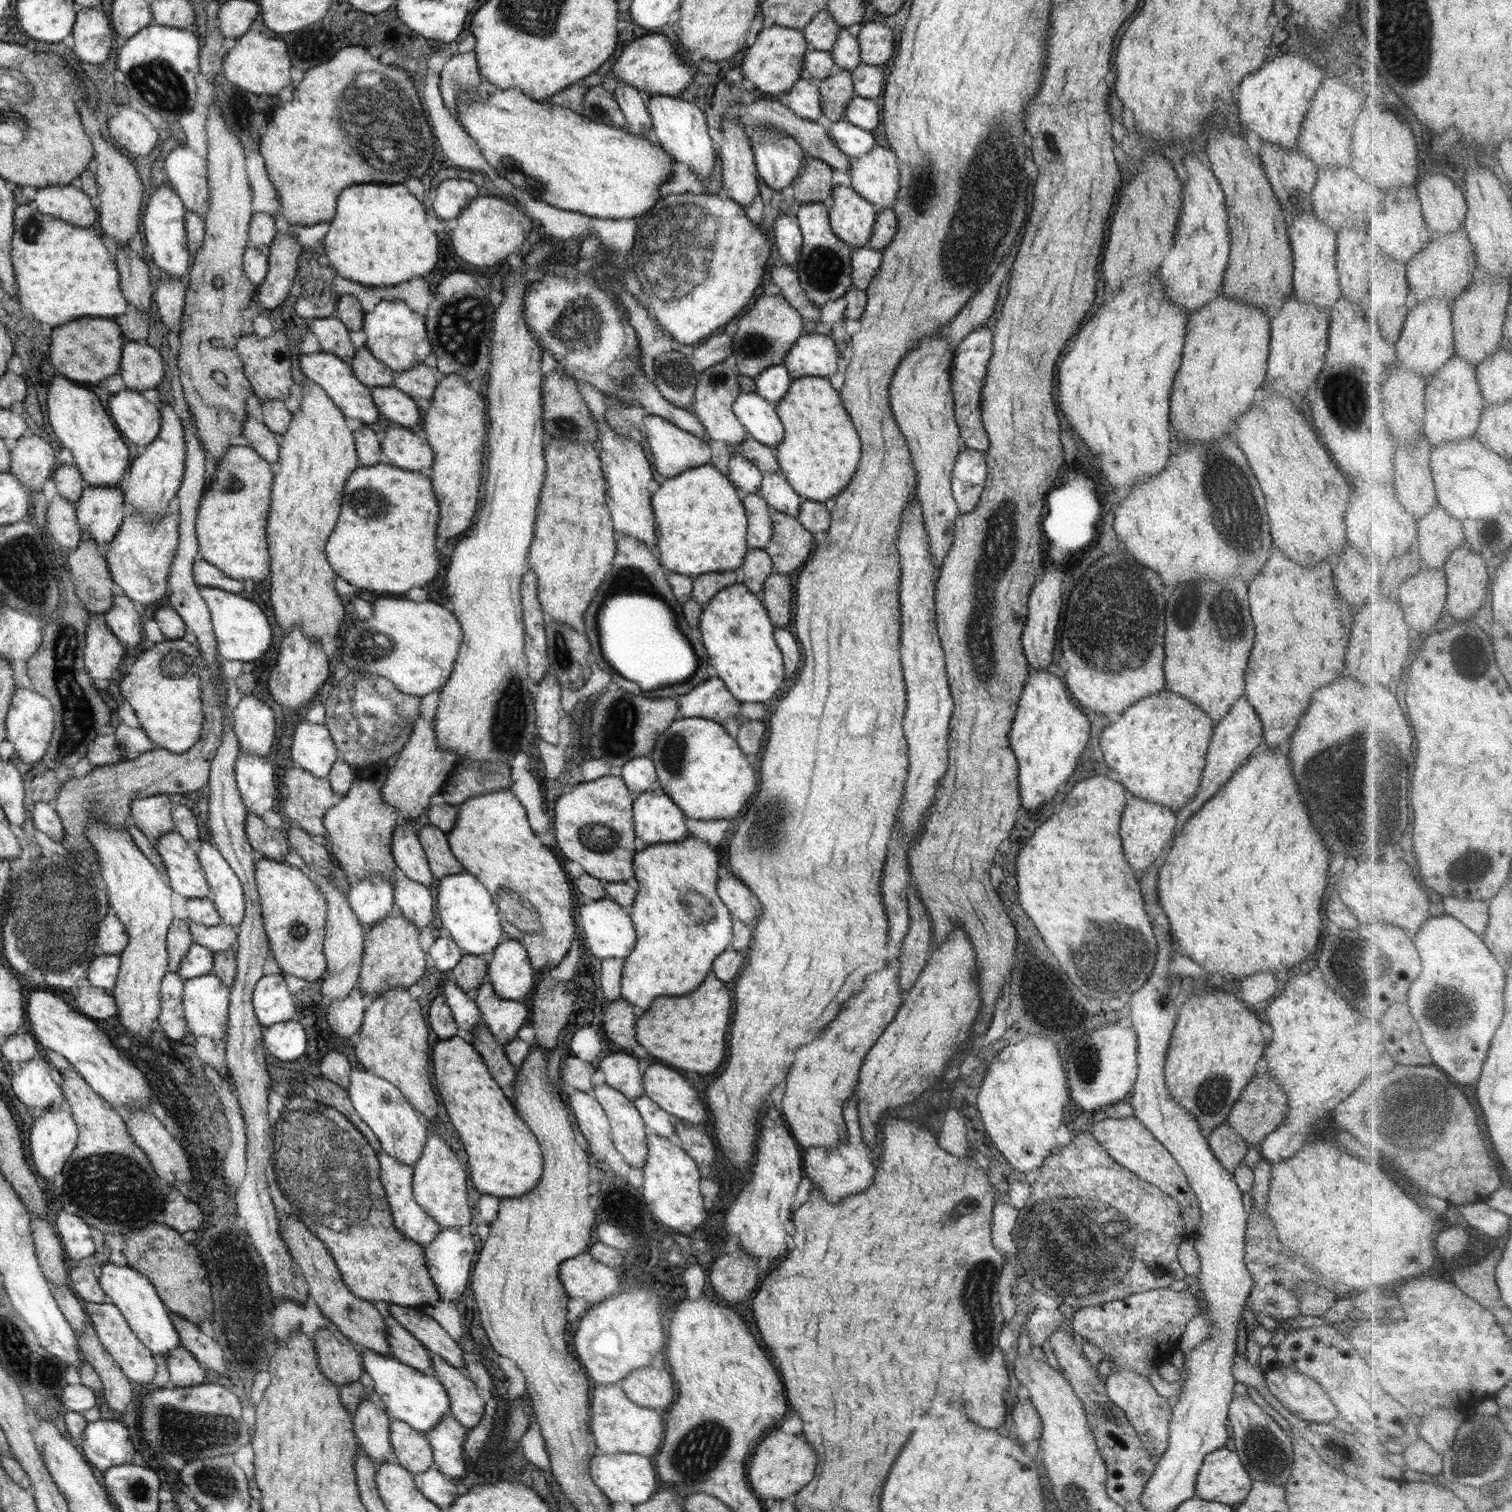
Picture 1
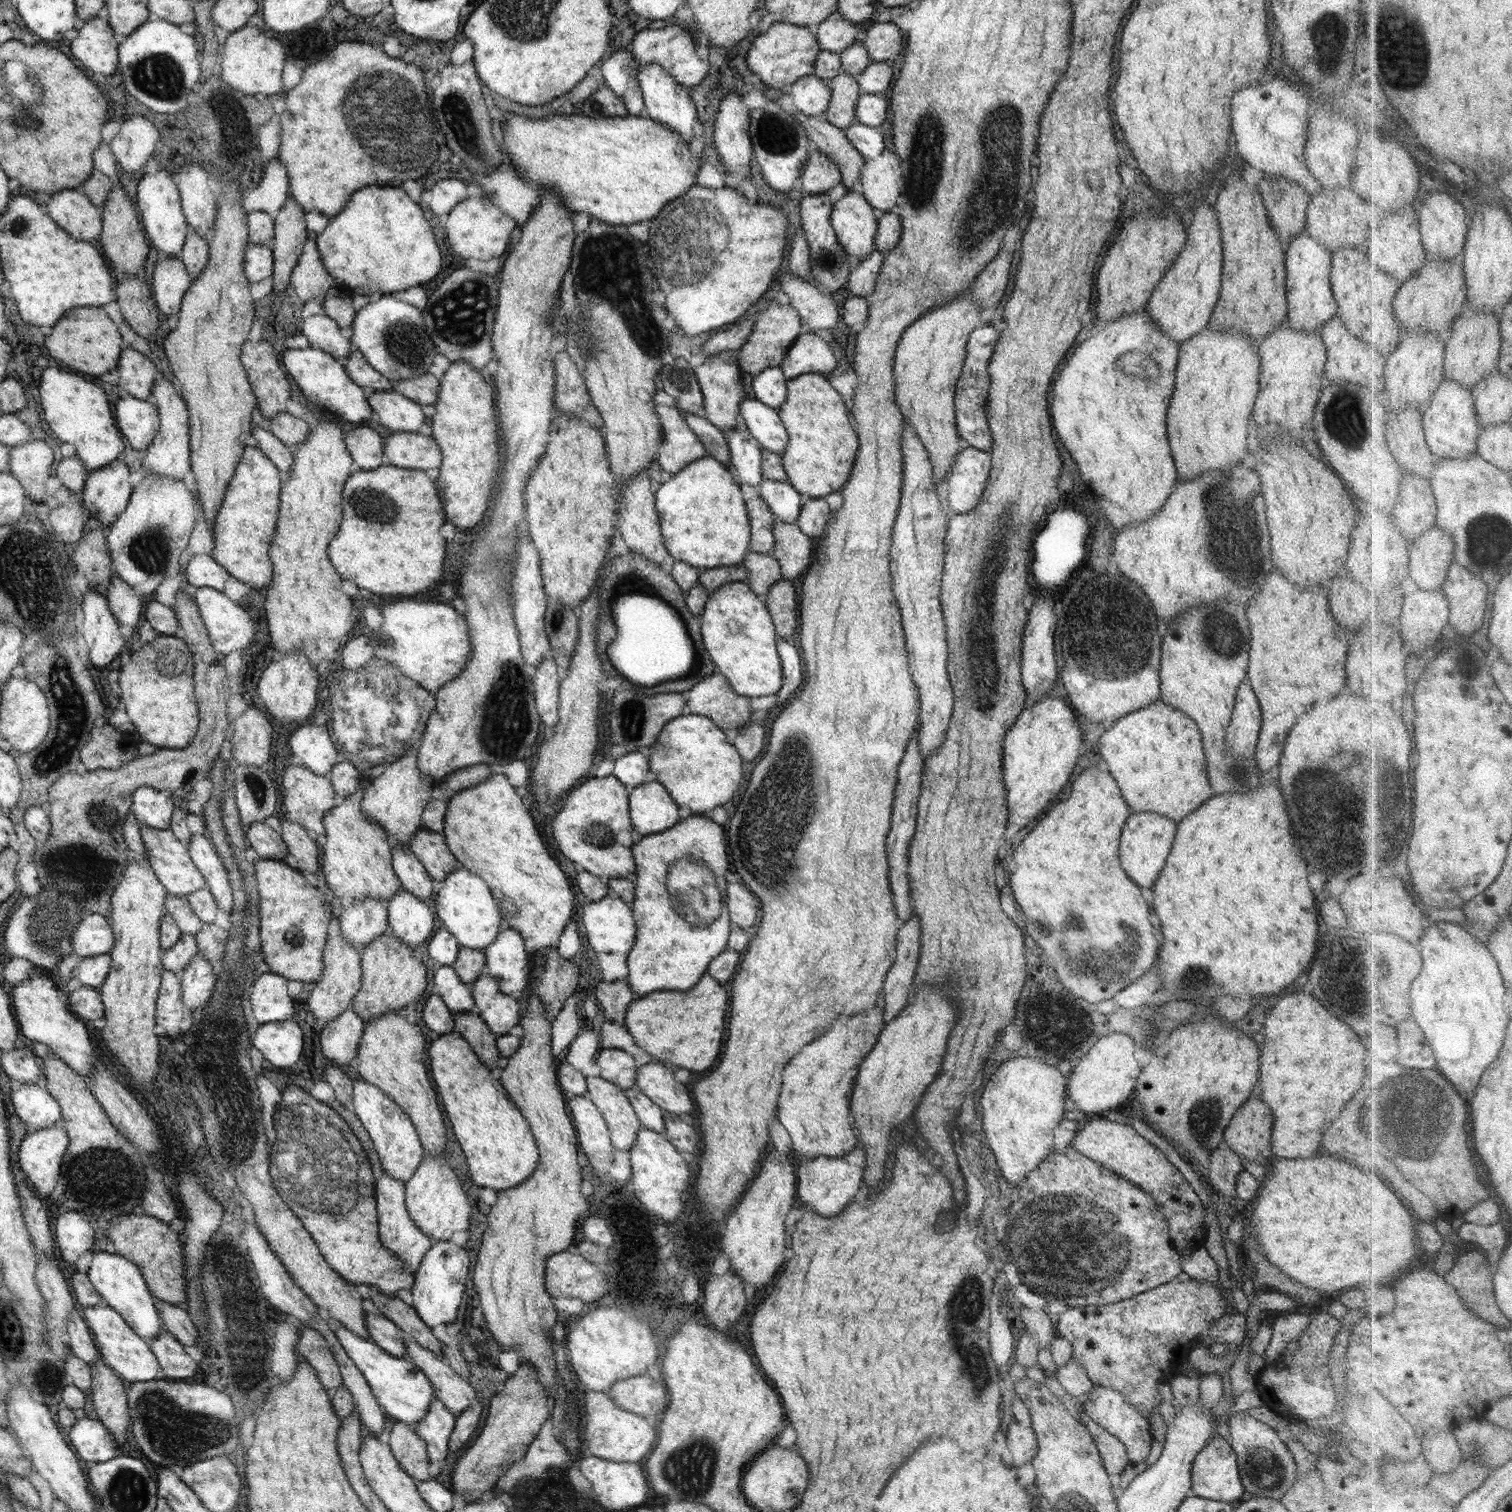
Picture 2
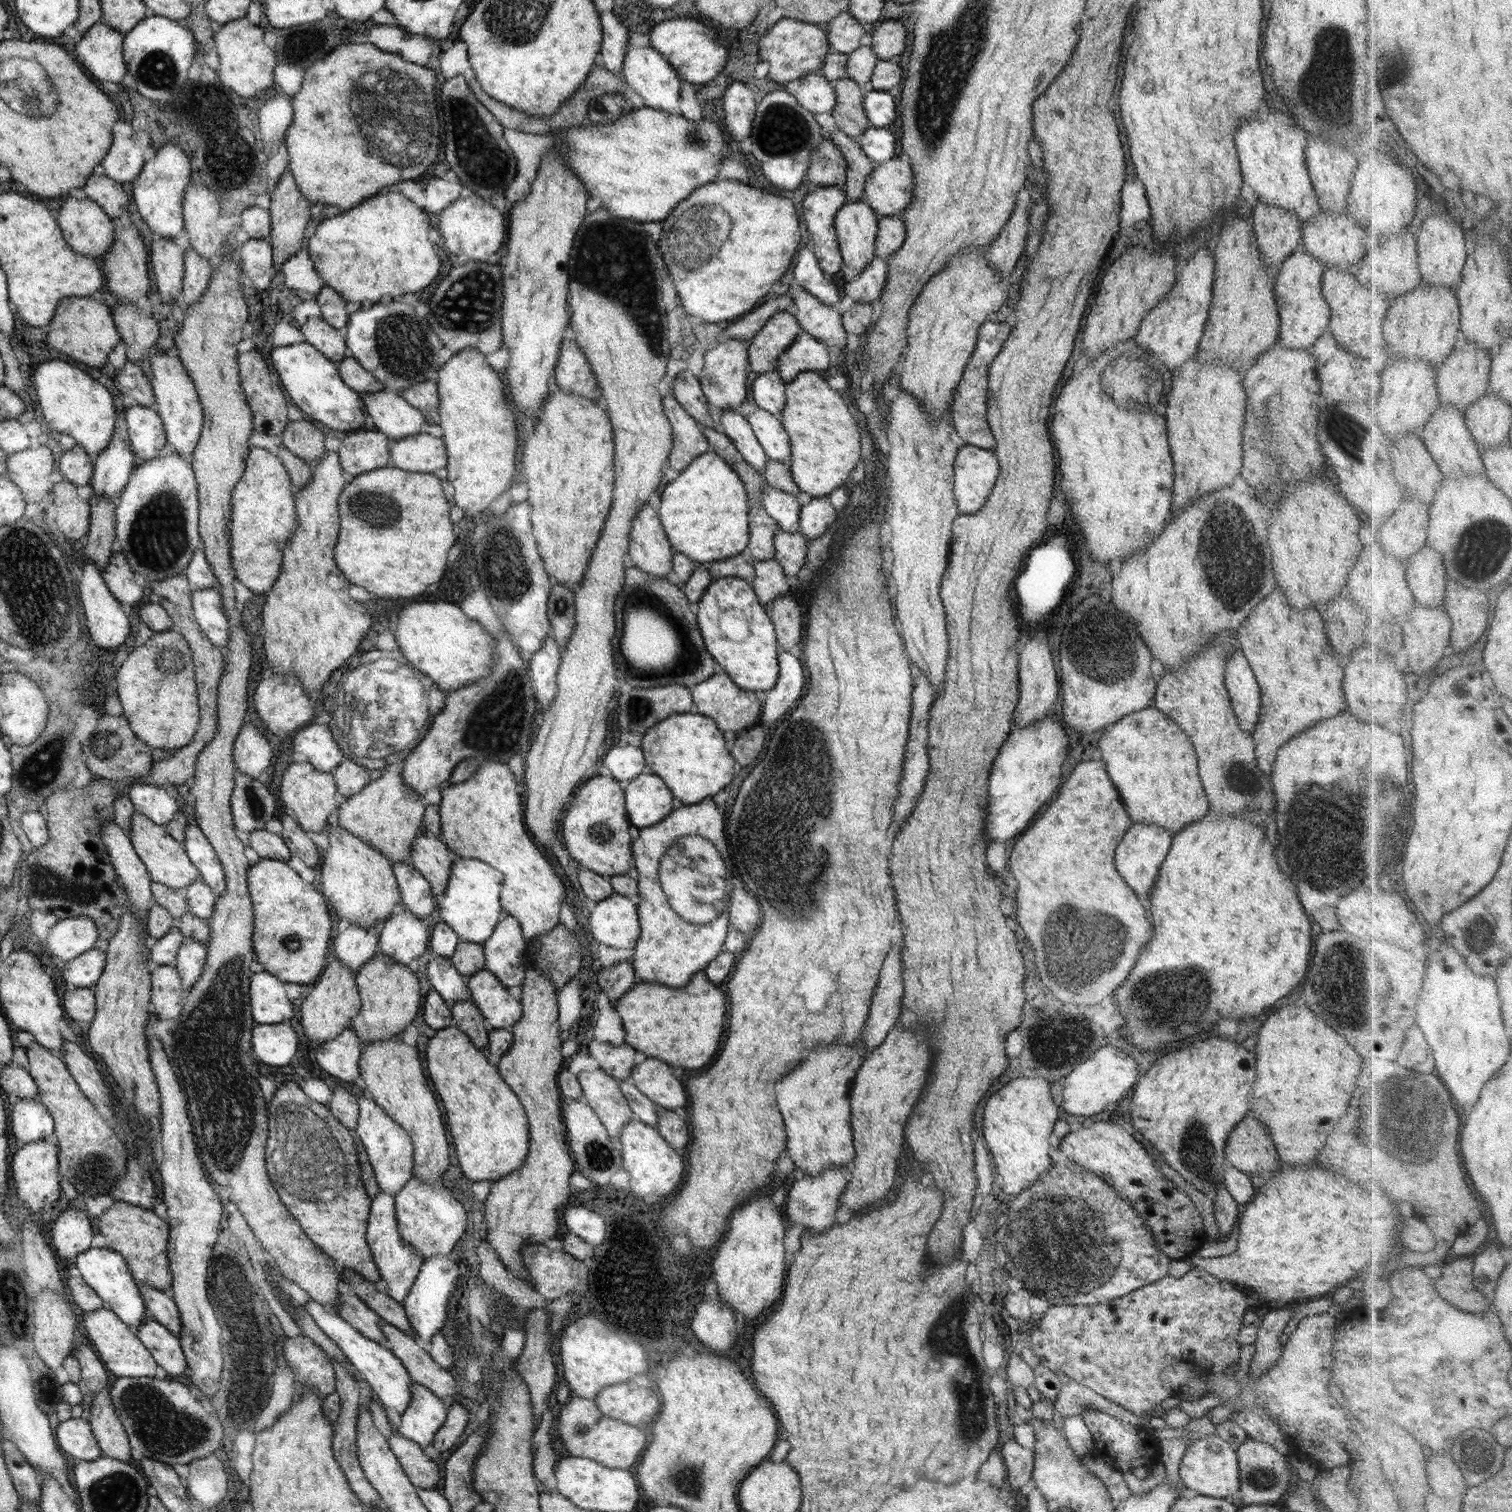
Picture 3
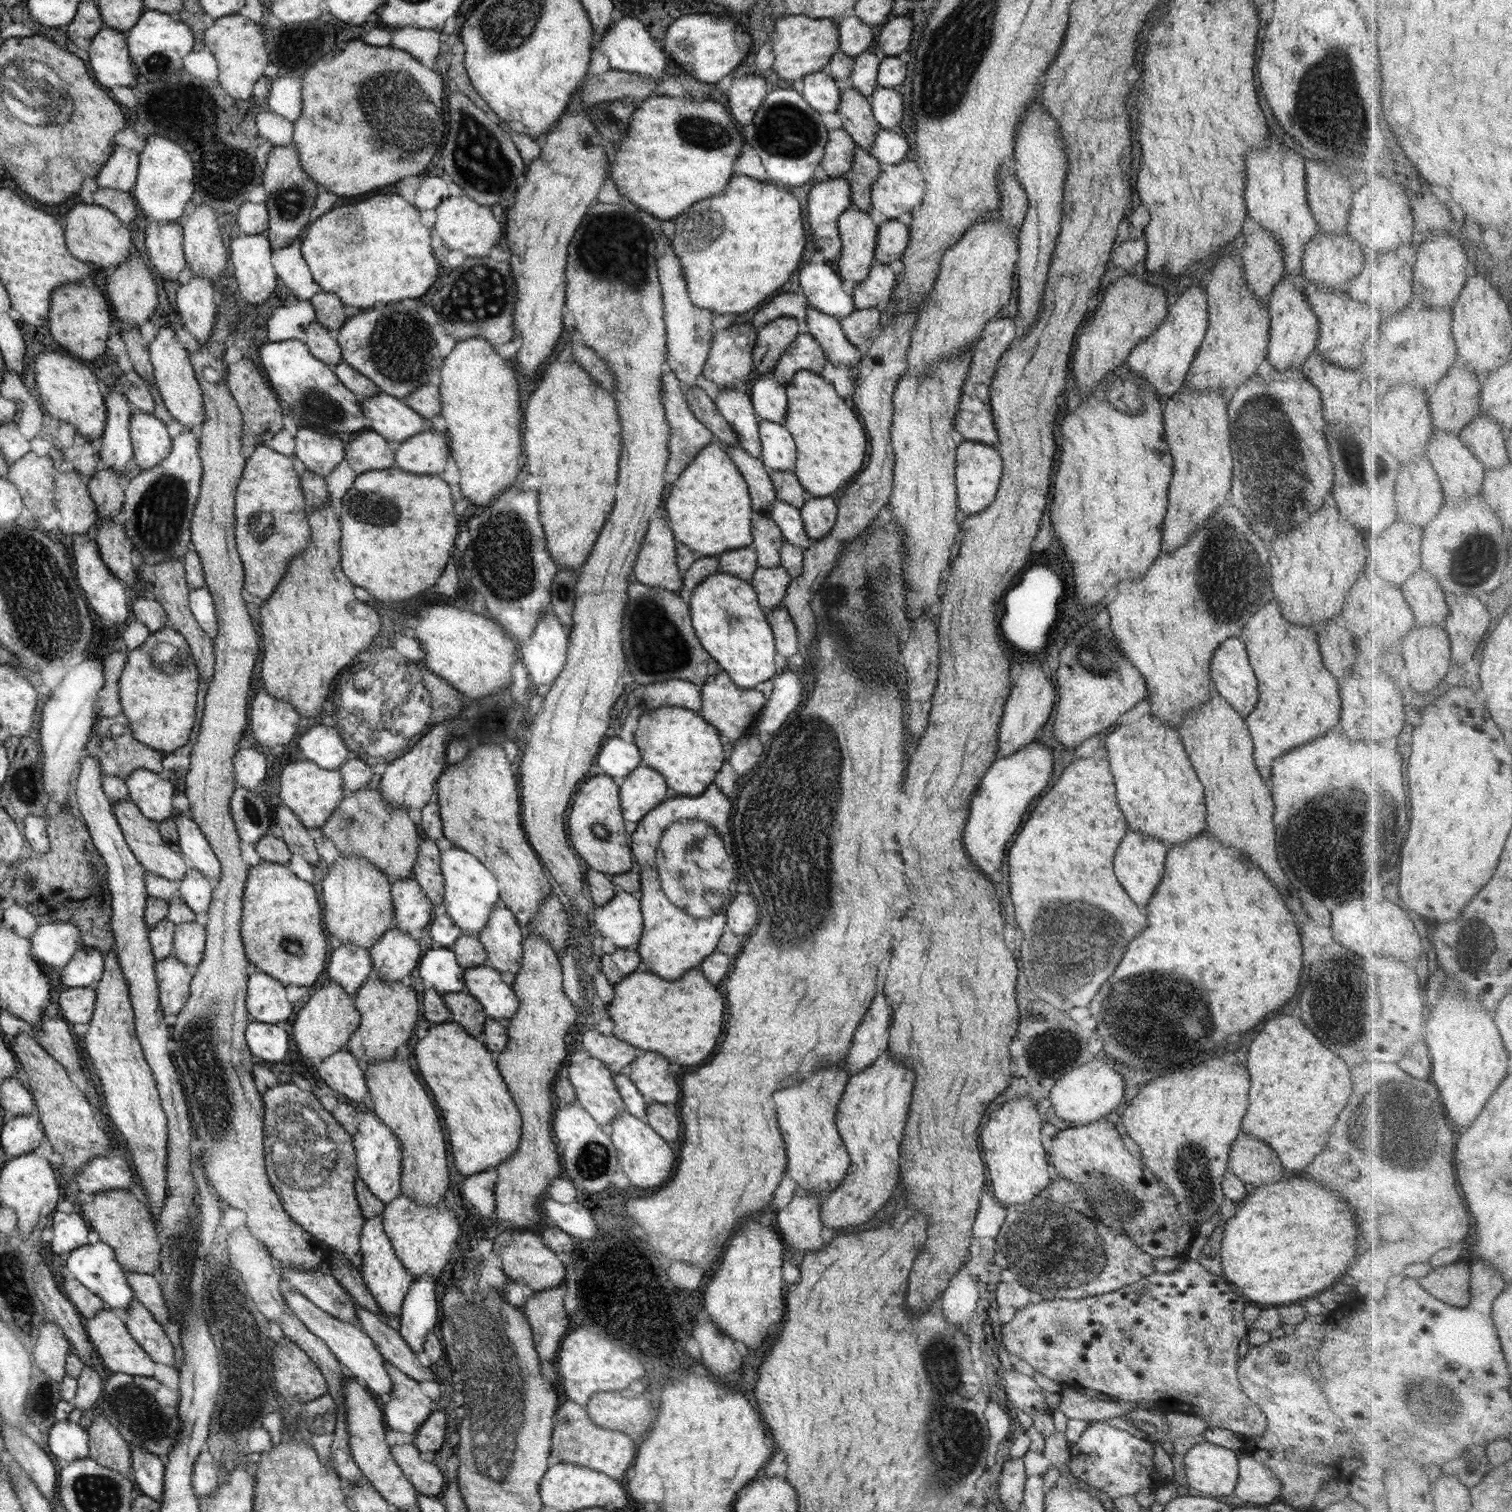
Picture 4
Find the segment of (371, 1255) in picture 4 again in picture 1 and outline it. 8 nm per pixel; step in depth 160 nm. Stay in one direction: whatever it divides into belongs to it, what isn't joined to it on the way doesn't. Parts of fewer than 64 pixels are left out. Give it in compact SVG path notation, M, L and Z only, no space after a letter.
M380 1148L379 1160L381 1171L383 1171L381 1179L384 1187L387 1188L388 1199L391 1203L391 1211L394 1217L394 1225L398 1227L399 1232L410 1240L422 1246L430 1244L439 1236L442 1228L439 1223L435 1221L435 1218L432 1218L415 1199L415 1184L413 1181L414 1166L406 1166L400 1163L399 1160L384 1153L382 1148Z

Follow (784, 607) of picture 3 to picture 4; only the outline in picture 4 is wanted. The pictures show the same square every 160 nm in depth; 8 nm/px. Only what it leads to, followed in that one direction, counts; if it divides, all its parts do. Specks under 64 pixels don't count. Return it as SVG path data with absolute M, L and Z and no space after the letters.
M782 606L776 609L763 609L766 620L775 638L775 650L788 659L799 652L800 641L796 625L790 613Z

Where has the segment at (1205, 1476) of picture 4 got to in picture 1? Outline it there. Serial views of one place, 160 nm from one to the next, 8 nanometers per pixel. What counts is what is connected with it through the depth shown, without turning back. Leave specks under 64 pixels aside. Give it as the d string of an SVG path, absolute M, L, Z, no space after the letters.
M1224 1446L1204 1458L1195 1482L1195 1496L1237 1506L1245 1501L1252 1485L1240 1457Z

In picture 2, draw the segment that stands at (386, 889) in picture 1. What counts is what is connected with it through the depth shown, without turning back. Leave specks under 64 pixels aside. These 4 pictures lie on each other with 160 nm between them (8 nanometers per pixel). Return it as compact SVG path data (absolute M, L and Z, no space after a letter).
M365 898L345 906L339 916L340 931L355 948L364 949L367 944L389 933L388 900Z

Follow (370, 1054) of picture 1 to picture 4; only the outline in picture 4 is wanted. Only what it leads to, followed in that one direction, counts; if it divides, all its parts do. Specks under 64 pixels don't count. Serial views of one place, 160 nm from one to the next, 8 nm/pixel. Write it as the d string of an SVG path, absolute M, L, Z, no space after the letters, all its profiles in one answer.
M400 1060L372 1061L365 1072L367 1088L374 1104L376 1117L383 1120L398 1136L403 1146L402 1194L420 1206L436 1206L448 1190L448 1152L446 1134L440 1124L438 1110L430 1092L410 1066Z

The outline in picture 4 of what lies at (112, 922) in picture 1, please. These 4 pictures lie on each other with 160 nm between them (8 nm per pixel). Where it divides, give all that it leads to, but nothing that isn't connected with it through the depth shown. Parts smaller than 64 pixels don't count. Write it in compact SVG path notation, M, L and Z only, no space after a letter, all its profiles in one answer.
M56 922L56 924L39 925L31 937L34 957L40 959L42 964L51 966L57 972L70 964L71 958L83 946L83 932L74 922Z

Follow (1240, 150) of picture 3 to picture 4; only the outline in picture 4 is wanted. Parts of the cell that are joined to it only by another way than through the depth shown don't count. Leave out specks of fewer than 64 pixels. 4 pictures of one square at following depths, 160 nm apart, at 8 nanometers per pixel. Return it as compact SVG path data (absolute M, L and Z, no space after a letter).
M1268 137L1263 150L1249 150L1244 160L1246 160L1244 202L1247 214L1250 218L1254 218L1260 229L1268 231L1282 245L1283 278L1301 274L1304 249L1312 237L1320 232L1306 198L1305 160L1294 154L1290 148L1282 148L1278 140L1270 140Z

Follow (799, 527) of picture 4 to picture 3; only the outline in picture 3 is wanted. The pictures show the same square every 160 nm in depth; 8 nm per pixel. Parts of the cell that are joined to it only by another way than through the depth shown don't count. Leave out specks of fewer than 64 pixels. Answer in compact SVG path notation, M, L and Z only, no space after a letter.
M766 484L761 503L765 511L778 523L779 528L790 534L799 532L799 512L802 506L796 496Z

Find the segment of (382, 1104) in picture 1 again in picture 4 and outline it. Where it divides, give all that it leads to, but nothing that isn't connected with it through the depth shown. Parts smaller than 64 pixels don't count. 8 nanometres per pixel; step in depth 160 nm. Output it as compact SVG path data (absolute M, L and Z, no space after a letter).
M361 1108L358 1124L358 1133L354 1135L358 1177L366 1184L378 1200L385 1205L395 1201L402 1194L402 1163L403 1146L395 1132L383 1120L378 1119L370 1110Z

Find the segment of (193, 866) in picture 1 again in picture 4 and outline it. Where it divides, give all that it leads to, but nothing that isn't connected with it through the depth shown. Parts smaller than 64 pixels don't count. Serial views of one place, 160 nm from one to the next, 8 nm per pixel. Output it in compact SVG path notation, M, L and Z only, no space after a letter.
M130 798L114 801L113 810L123 829L127 845L131 847L131 850L136 854L146 870L177 882L188 874L192 868L190 863L186 858L182 857L182 852L167 846L159 830L159 822L153 821L147 815L144 815Z

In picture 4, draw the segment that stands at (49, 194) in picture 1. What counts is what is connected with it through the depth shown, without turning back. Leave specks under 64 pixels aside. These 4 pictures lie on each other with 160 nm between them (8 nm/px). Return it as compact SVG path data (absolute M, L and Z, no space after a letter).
M78 203L65 214L62 223L66 231L68 250L76 258L92 262L102 273L110 273L110 270L130 258L132 234L128 228L124 228L119 217L107 207Z

